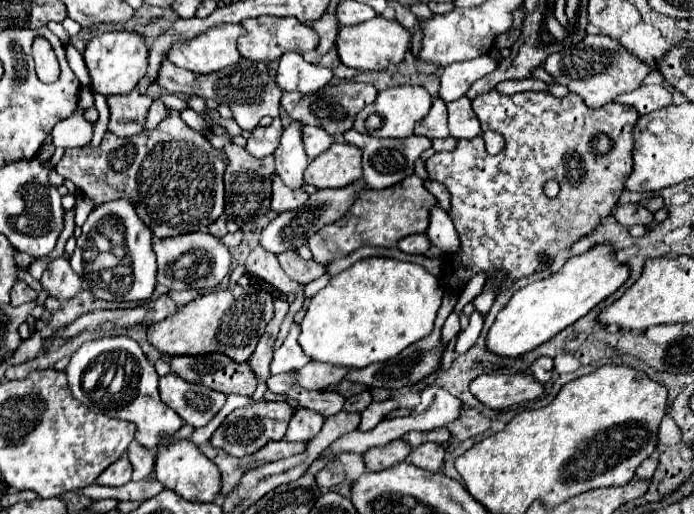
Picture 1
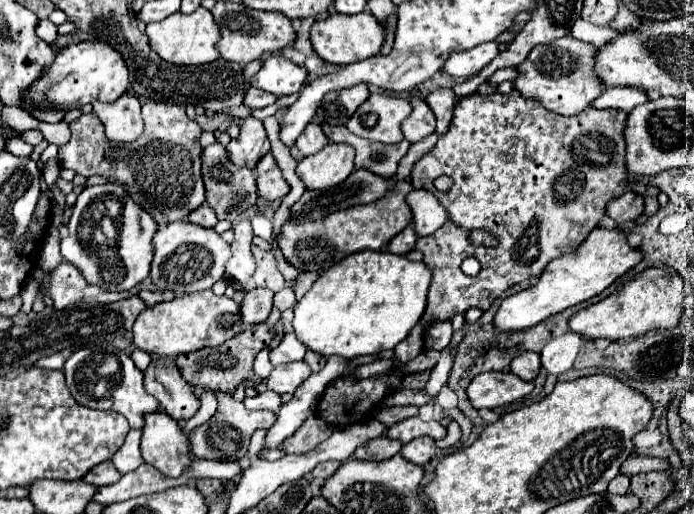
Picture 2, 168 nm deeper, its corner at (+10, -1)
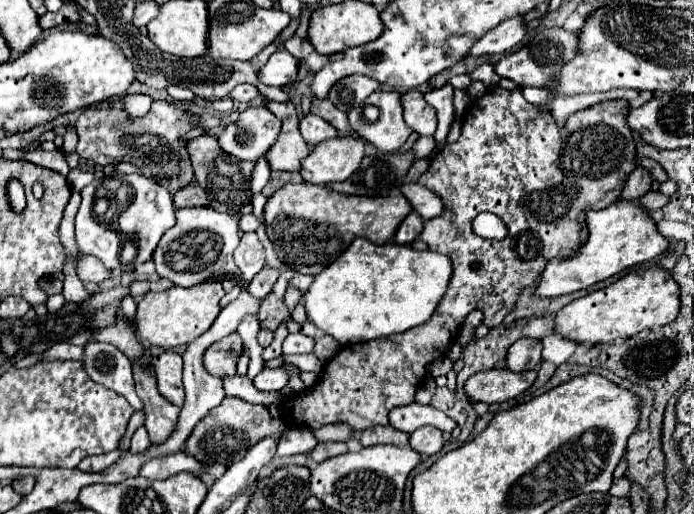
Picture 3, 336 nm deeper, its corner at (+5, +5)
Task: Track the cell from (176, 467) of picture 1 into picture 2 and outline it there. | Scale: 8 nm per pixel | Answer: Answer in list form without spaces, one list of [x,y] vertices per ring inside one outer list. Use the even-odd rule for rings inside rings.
[[[147,414],[141,438],[145,464],[157,468],[167,478],[179,478],[191,464],[189,438],[167,414]]]

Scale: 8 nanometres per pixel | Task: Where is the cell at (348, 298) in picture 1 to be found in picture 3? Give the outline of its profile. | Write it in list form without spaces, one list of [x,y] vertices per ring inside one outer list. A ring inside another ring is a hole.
[[[356,238],[338,260],[314,278],[302,302],[308,320],[340,344],[368,342],[428,322],[448,290],[450,276],[452,264],[446,254],[414,250],[396,242],[378,246]]]

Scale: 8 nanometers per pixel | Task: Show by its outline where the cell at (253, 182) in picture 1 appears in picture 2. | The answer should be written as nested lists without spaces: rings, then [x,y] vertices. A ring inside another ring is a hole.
[[[213,142],[211,146],[207,146],[203,150],[203,182],[205,182],[205,190],[207,190],[207,204],[215,210],[219,220],[231,220],[229,218],[231,210],[245,212],[251,206],[255,206],[255,200],[257,200],[255,172],[247,166],[245,168],[233,166],[233,162],[229,162],[229,154],[227,154],[225,146],[221,146],[219,142]]]

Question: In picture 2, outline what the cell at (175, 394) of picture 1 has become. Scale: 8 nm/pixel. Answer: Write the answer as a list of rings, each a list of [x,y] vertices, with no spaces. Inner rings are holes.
[[[157,358],[157,360],[153,360],[153,362],[147,366],[143,384],[145,384],[147,394],[151,394],[153,398],[157,398],[157,402],[161,404],[161,408],[163,408],[173,420],[177,420],[177,422],[183,422],[183,420],[193,418],[193,416],[197,414],[199,406],[201,406],[201,404],[199,404],[199,398],[193,394],[193,386],[187,384],[187,382],[181,378],[177,366],[175,366],[171,360],[167,360],[167,358]]]

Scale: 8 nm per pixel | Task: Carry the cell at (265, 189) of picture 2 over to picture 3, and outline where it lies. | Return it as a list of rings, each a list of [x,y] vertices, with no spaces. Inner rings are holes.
[[[266,102],[268,110],[282,120],[282,132],[276,140],[276,144],[266,152],[266,158],[270,162],[272,170],[288,170],[288,172],[298,172],[300,170],[300,160],[310,154],[310,148],[306,140],[302,138],[298,130],[298,110],[292,102]]]

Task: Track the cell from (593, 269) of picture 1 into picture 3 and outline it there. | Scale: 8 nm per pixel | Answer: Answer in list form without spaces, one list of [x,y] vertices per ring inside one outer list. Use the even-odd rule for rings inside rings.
[[[618,200],[604,210],[586,212],[586,226],[590,228],[590,236],[586,244],[572,258],[552,258],[540,278],[536,288],[538,296],[562,296],[566,292],[584,290],[600,280],[606,280],[624,268],[642,264],[660,256],[668,250],[670,242],[658,232],[654,218],[646,208],[636,204],[634,200]]]

